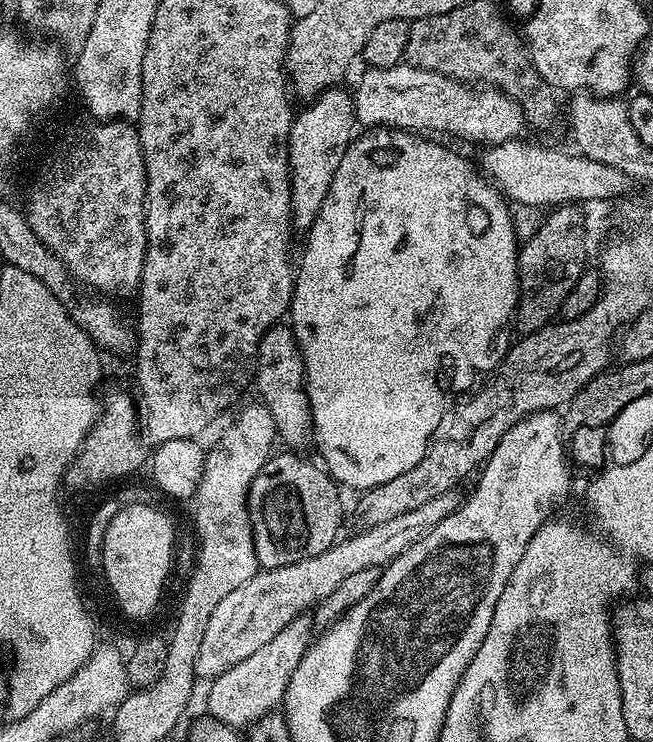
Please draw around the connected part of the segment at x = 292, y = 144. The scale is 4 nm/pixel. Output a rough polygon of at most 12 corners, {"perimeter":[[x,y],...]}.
{"perimeter":[[351,91],[292,118],[292,226],[312,227],[357,131]]}

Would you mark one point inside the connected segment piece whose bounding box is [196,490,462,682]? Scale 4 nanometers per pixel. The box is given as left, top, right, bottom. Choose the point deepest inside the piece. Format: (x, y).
(247, 618)

